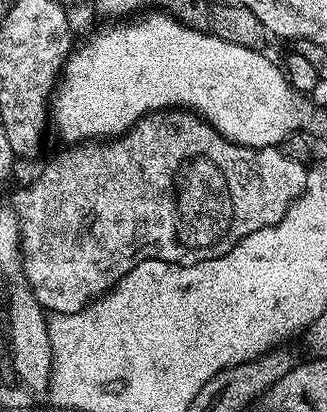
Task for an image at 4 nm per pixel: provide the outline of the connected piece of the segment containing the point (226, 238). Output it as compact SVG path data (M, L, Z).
M160 111L148 113L122 137L106 143L87 143L76 153L67 153L55 161L55 177L43 177L32 189L27 189L17 202L22 224L23 280L31 285L44 310L56 313L76 313L102 297L116 285L137 263L161 259L174 265L196 265L231 252L243 239L269 225L276 225L307 188L308 166L297 159L289 159L282 148L250 149L222 137L209 122L190 111Z

